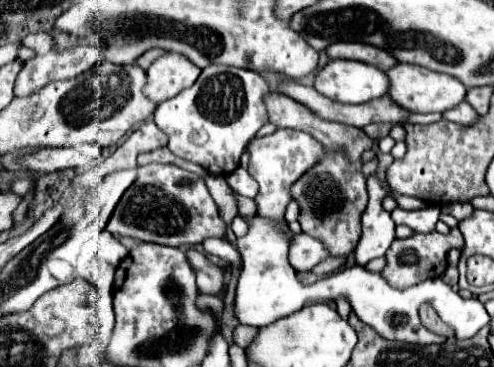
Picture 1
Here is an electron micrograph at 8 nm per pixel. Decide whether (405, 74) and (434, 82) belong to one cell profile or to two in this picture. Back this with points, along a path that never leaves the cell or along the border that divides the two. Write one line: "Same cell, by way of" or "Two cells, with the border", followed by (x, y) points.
Same cell, by way of (416, 85)

